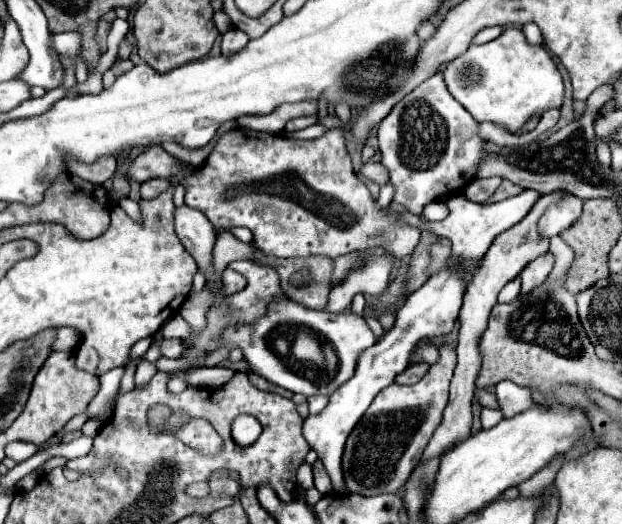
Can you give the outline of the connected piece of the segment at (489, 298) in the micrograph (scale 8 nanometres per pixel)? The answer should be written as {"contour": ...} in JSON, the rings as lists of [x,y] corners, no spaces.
{"contour":[[[561,191],[543,195],[535,203],[535,209],[531,209],[531,213],[519,225],[513,225],[503,235],[499,235],[493,241],[493,245],[489,247],[489,251],[485,253],[483,265],[475,271],[475,277],[473,277],[471,285],[465,291],[463,307],[461,307],[461,313],[459,313],[461,329],[459,329],[459,343],[457,343],[457,369],[455,369],[455,375],[453,375],[453,381],[451,381],[449,405],[445,409],[443,423],[437,427],[437,433],[431,437],[431,441],[429,441],[429,445],[427,445],[425,453],[423,453],[423,459],[431,459],[435,455],[441,455],[441,453],[445,453],[447,449],[451,449],[453,445],[461,443],[463,439],[467,439],[471,435],[471,399],[475,395],[475,381],[477,381],[479,371],[481,371],[479,341],[481,341],[481,337],[483,337],[483,333],[487,329],[491,309],[497,303],[497,295],[505,287],[505,283],[515,279],[529,261],[533,261],[539,255],[545,255],[549,251],[549,241],[543,241],[543,237],[539,237],[535,225],[537,225],[539,217],[543,215],[543,209],[551,201],[555,201],[555,197],[559,197],[559,193]]]}

